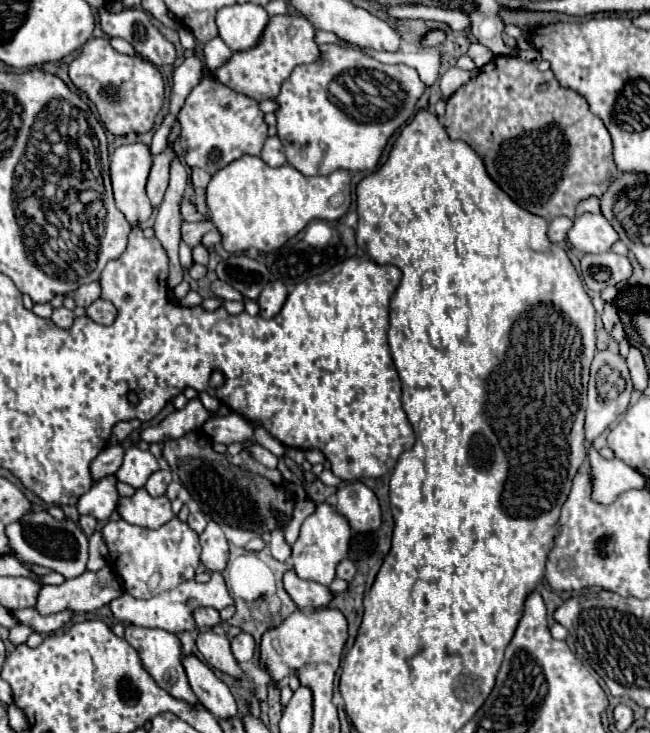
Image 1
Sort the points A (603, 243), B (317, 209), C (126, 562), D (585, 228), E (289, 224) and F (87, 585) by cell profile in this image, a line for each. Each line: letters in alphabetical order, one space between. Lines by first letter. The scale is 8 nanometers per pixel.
A D
B E
C
F

